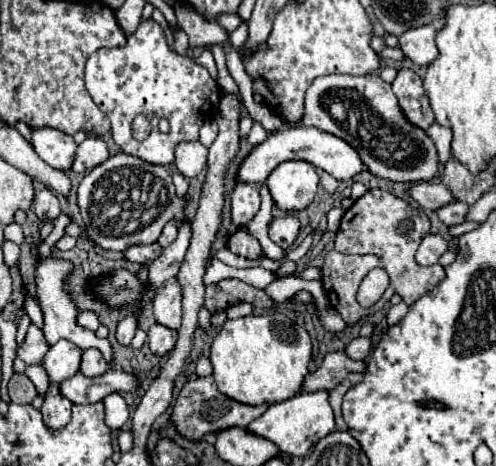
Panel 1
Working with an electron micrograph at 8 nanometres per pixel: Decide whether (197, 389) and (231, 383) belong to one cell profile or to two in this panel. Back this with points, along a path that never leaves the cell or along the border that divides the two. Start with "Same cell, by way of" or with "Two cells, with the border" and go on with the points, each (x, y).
Two cells, with the border (212, 375), (219, 392), (222, 392), (225, 396), (243, 404), (258, 406), (269, 403), (270, 405)

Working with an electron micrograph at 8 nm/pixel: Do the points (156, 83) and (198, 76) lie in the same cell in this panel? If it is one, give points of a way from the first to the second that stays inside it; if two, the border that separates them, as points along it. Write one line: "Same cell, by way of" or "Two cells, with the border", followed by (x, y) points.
Same cell, by way of (175, 78)

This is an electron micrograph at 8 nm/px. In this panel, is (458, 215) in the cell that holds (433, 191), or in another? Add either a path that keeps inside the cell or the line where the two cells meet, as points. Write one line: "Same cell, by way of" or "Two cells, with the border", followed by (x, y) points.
Two cells, with the border (436, 211), (439, 210), (441, 206), (449, 204), (449, 202), (452, 202), (454, 199)

